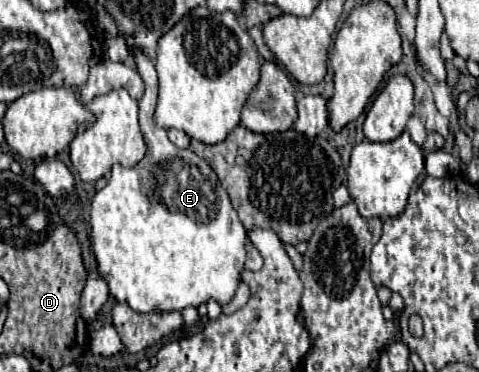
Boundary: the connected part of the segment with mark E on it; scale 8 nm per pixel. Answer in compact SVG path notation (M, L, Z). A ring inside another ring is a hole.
M130 47L130 55L144 81L144 95L140 99L140 129L148 147L146 157L134 167L112 167L112 175L104 189L92 199L90 211L90 241L98 261L98 269L106 279L110 293L118 301L126 301L138 313L166 313L182 311L186 307L200 307L214 299L222 307L228 305L242 281L246 261L246 229L240 223L228 193L220 185L210 165L190 149L176 149L166 135L166 129L154 125L154 107L158 101L158 79L154 61L140 49Z

